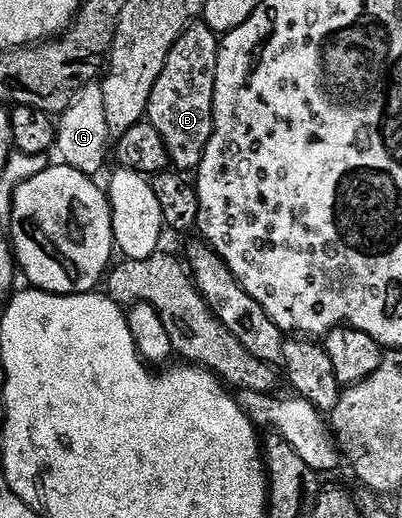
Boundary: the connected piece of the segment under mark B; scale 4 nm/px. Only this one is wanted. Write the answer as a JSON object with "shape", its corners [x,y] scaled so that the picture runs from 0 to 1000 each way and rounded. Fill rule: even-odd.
{"shape":[[[473,46],[448,75],[430,85],[430,97],[420,102],[415,122],[376,180],[366,234],[386,245],[386,253],[396,253],[420,292],[420,309],[433,328],[490,328],[530,259],[542,93],[542,66],[517,48]]]}

